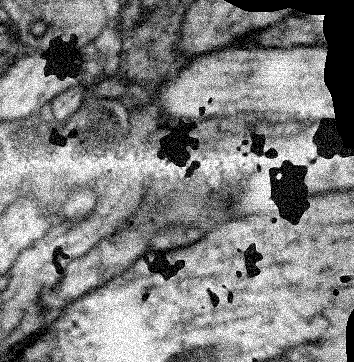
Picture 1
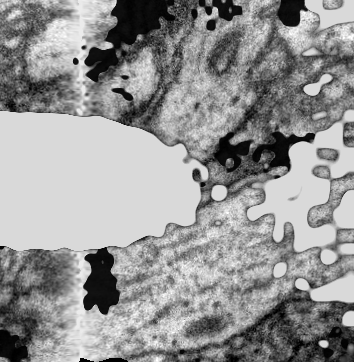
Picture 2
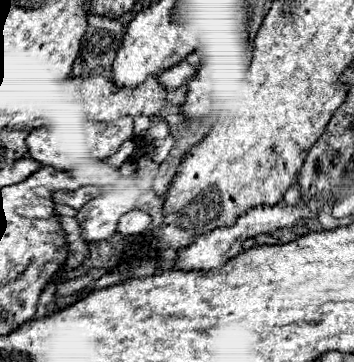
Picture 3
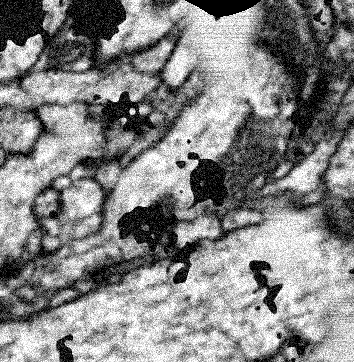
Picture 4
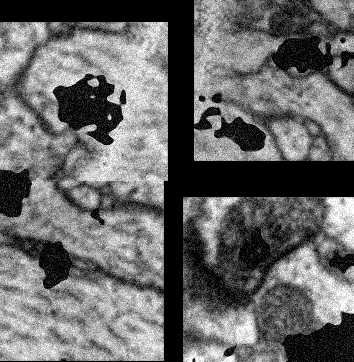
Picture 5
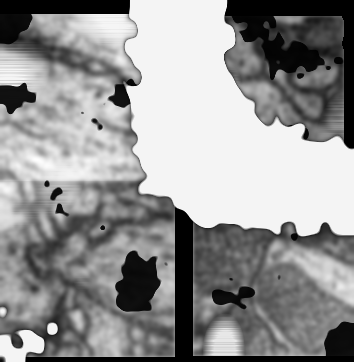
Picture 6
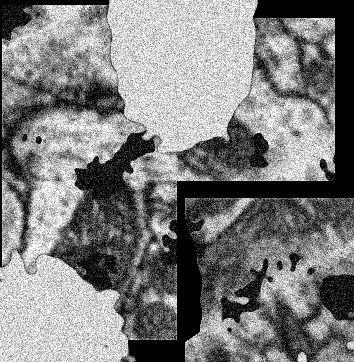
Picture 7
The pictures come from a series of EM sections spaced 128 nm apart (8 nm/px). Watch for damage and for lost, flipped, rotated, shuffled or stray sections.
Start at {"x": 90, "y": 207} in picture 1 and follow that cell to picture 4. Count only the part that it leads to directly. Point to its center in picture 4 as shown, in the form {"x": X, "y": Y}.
{"x": 90, "y": 226}

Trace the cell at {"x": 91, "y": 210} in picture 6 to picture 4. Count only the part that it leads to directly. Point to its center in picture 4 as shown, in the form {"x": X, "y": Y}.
{"x": 235, "y": 220}

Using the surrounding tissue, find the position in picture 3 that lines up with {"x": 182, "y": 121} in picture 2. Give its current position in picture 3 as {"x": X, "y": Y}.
{"x": 241, "y": 149}

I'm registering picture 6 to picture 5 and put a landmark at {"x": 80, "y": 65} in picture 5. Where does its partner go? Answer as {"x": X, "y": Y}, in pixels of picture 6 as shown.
{"x": 69, "y": 240}

